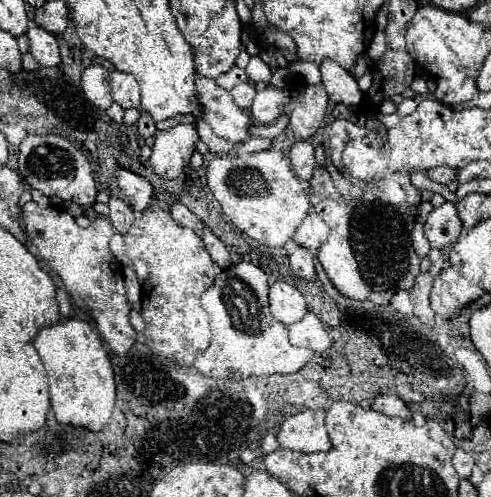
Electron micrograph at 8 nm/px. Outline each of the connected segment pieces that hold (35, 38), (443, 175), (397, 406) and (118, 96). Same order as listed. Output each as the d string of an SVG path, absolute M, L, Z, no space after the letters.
M29 24L29 44L31 44L31 54L37 58L41 66L55 66L59 64L59 42L57 36L47 32L45 28L39 28L39 24Z
M437 166L437 168L431 168L431 170L427 172L427 176L429 176L431 180L439 182L439 184L447 184L447 182L451 182L451 180L455 178L455 170L449 168L449 166Z
M381 394L373 400L371 408L375 412L381 412L381 414L387 414L387 416L399 416L403 420L409 420L411 418L411 412L409 408L405 406L405 402L399 398L399 396L393 396L393 394Z
M115 70L111 74L111 94L113 94L113 100L123 110L139 108L139 86L137 86L135 76Z

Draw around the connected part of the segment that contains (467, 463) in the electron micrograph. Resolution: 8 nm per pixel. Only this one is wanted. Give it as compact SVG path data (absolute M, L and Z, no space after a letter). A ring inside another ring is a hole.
M457 448L455 456L453 456L453 466L455 466L459 478L469 478L471 476L471 468L475 466L475 458L469 452Z

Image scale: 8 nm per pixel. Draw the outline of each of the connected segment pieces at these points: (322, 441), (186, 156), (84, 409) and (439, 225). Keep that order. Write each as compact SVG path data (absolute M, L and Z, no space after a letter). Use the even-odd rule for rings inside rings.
M303 410L289 416L281 424L277 440L281 448L297 452L327 452L327 448L331 448L331 438L325 428L325 412Z
M177 124L165 132L157 132L149 164L161 178L177 178L191 160L197 146L197 130L193 124Z
M67 318L65 322L41 328L33 346L49 372L49 396L55 418L61 424L101 430L115 406L115 380L96 331L85 320Z
M443 202L441 206L433 208L433 212L425 220L425 236L433 248L447 248L453 244L463 232L463 222L455 204Z

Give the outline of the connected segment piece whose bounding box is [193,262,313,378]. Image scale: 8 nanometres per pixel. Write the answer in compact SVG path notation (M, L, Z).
M239 262L239 264L219 272L219 276L211 284L211 288L207 288L207 292L201 296L201 306L209 314L209 322L211 322L211 344L205 350L205 354L195 358L195 362L193 362L193 366L201 374L205 374L209 378L231 378L235 374L239 378L269 376L269 374L293 374L309 364L313 352L309 348L291 346L289 336L287 336L287 332L289 332L287 326L275 322L273 316L269 314L267 294L269 294L267 274L263 272L263 268L259 268L255 264Z

